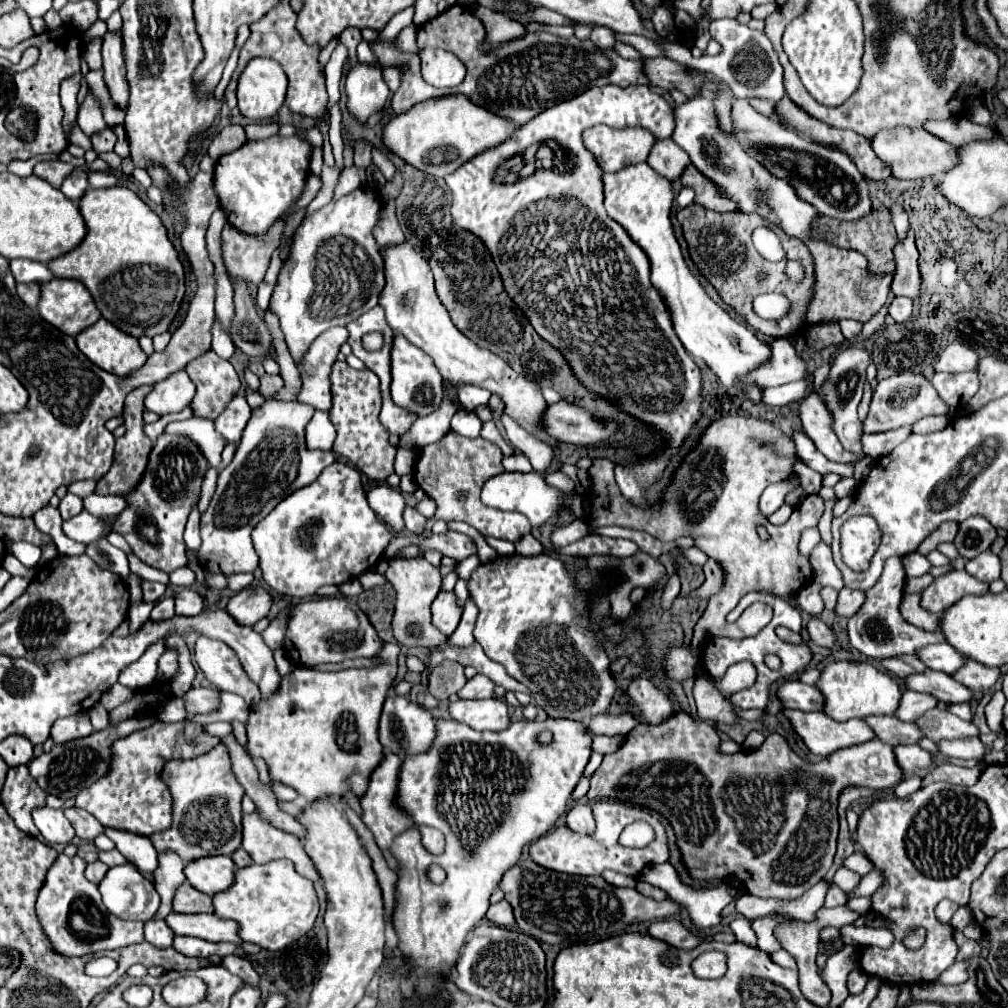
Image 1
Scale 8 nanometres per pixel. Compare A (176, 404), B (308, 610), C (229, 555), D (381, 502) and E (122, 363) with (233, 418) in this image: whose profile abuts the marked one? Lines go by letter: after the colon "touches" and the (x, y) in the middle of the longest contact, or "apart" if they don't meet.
A: apart
B: apart
C: touches (244, 428)
D: apart
E: apart

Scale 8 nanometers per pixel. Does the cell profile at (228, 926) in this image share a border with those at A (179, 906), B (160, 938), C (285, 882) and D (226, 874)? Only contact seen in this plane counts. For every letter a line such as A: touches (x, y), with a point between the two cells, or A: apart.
A: touches (191, 912)
B: touches (169, 927)
C: touches (231, 920)
D: apart

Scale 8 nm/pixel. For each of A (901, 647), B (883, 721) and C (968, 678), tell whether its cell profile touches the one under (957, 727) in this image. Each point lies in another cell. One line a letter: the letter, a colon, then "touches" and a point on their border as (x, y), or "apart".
A: apart
B: touches (919, 728)
C: apart

